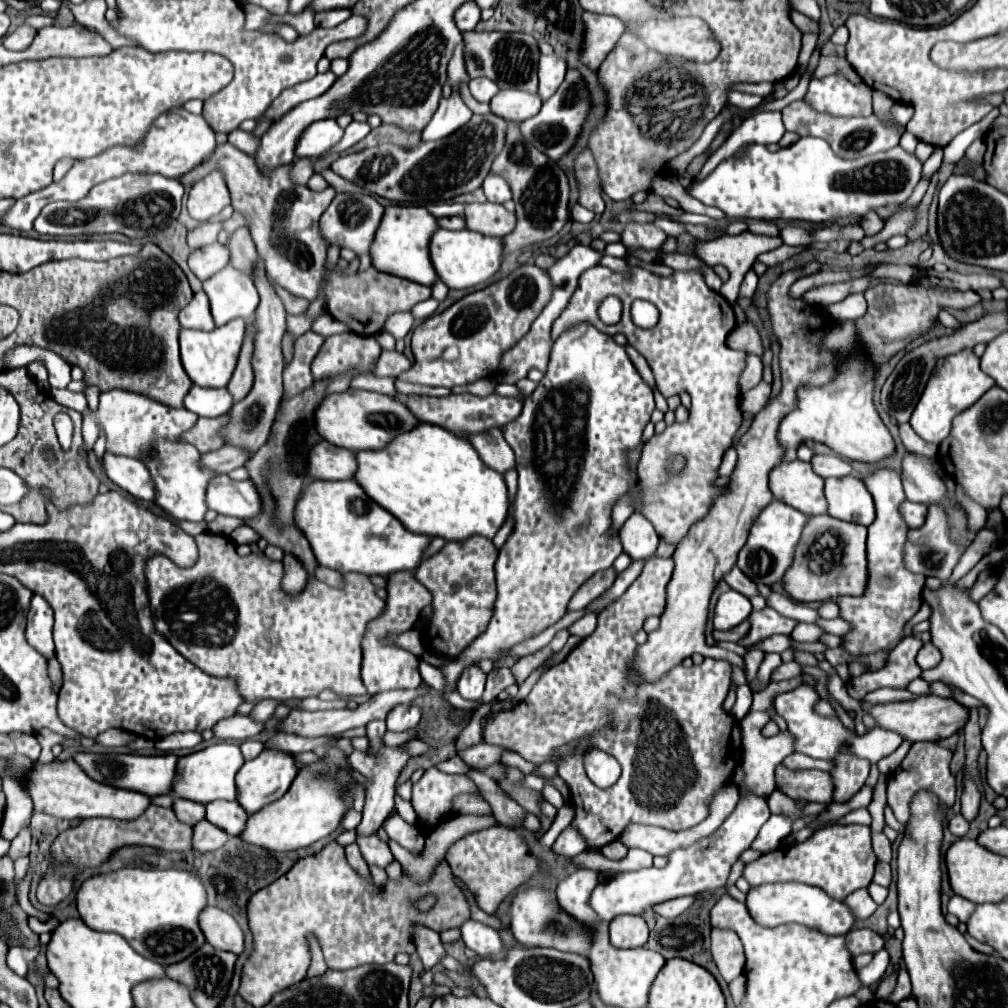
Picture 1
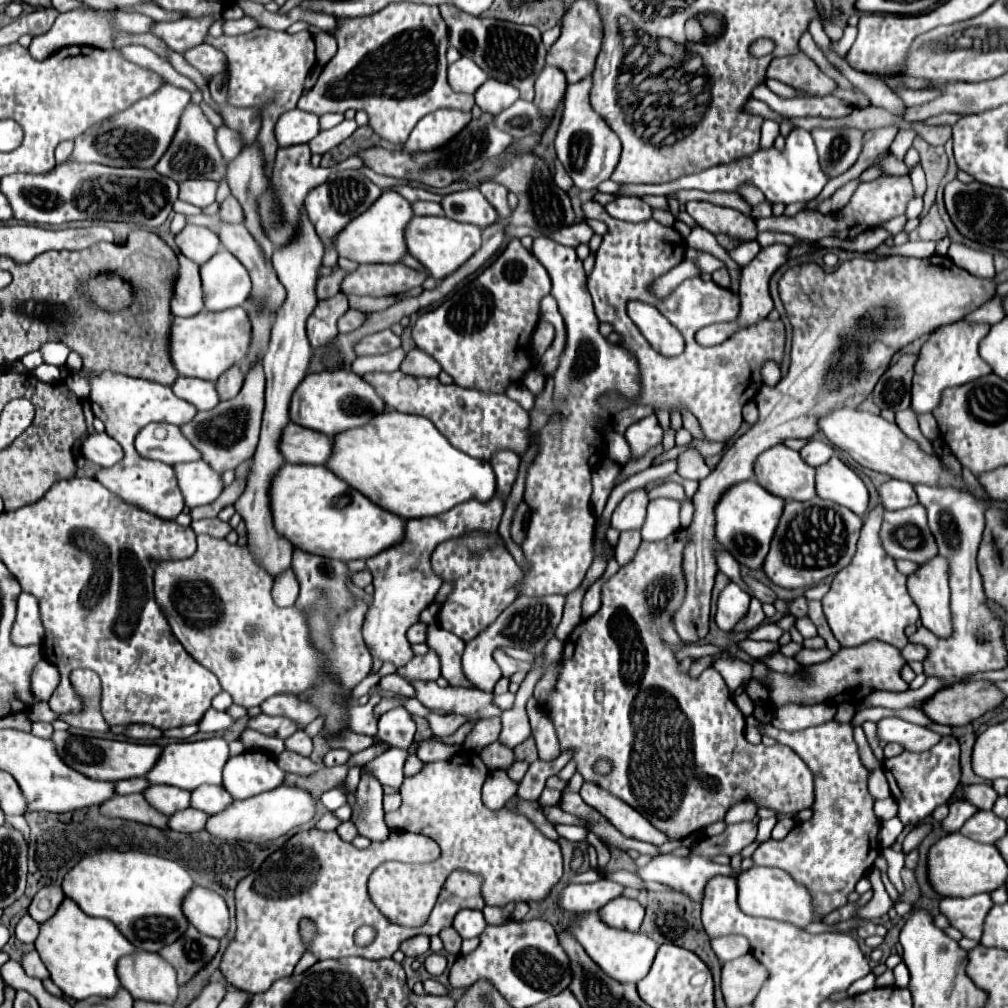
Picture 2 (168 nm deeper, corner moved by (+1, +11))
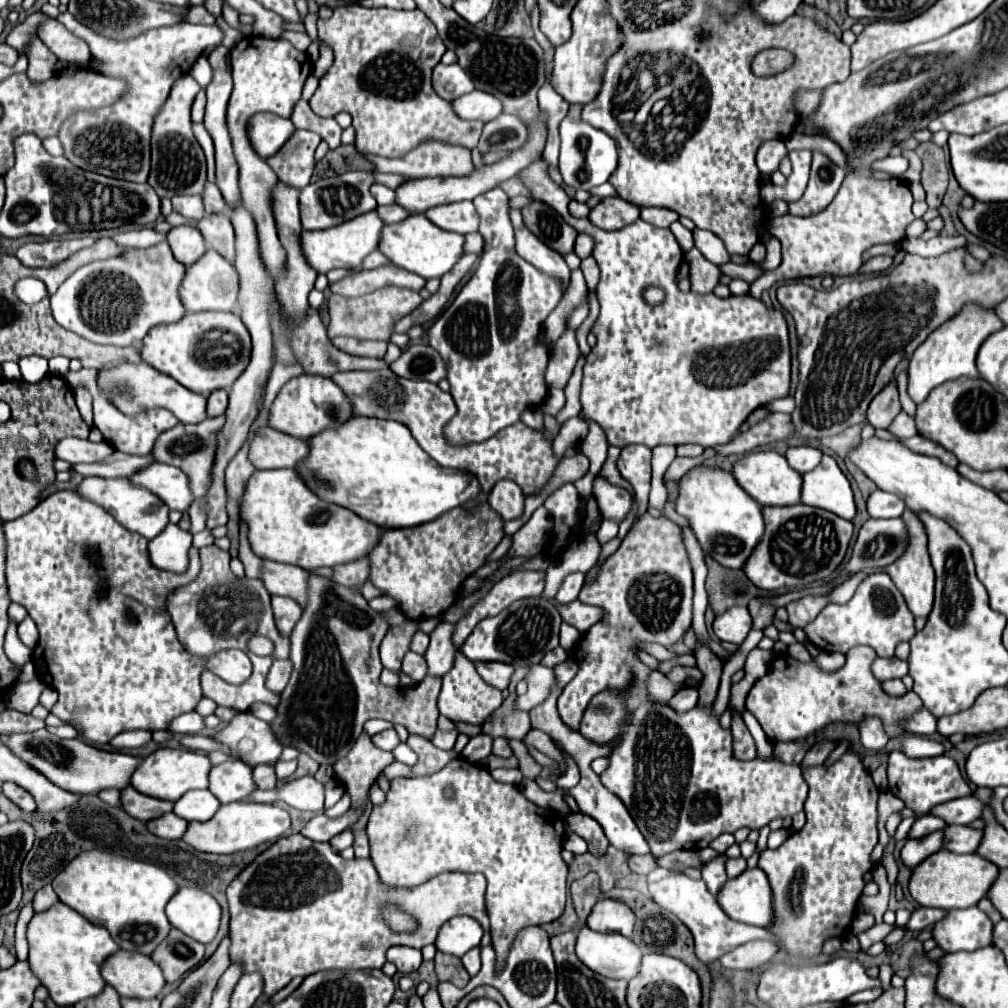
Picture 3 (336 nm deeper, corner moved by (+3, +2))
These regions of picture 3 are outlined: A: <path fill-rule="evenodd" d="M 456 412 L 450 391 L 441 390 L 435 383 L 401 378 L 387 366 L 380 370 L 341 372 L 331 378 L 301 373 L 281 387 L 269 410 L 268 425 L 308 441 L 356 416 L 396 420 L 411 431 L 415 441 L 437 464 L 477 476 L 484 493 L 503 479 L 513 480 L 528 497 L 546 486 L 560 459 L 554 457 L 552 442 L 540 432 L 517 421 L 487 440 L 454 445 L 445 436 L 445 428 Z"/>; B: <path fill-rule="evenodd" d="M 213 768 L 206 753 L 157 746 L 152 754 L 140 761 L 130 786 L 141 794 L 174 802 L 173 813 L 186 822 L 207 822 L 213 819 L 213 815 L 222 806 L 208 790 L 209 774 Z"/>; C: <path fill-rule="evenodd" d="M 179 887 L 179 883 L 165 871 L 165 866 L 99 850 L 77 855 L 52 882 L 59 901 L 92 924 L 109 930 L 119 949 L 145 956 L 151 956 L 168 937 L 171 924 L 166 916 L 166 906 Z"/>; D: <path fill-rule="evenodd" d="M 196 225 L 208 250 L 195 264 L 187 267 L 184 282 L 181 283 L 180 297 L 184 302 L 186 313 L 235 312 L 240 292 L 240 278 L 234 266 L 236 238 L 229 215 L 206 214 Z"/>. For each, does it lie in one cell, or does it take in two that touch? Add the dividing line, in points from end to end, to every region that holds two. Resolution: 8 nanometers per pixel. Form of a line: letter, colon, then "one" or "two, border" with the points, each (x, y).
A: two, border (330, 379), (350, 397), (352, 409), (356, 415)
B: two, border (207, 789), (190, 789), (174, 803)
C: one
D: two, border (208, 249), (214, 249), (233, 263)

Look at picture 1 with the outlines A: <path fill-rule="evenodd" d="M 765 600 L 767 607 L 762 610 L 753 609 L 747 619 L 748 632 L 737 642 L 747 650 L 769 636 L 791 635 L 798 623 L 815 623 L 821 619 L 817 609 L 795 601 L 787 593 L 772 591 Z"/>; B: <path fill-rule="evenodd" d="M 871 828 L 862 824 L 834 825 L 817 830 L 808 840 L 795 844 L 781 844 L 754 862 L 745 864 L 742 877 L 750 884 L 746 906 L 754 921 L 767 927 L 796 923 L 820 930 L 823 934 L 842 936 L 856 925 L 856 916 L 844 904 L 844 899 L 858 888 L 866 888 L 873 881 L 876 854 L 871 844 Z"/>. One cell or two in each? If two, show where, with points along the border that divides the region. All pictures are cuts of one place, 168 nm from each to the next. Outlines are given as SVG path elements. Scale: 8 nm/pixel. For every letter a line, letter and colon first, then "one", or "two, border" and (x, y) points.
A: two, border (767, 607), (771, 607), (799, 622)
B: two, border (751, 888), (755, 885), (777, 881), (800, 881), (821, 887), (832, 897), (843, 901)

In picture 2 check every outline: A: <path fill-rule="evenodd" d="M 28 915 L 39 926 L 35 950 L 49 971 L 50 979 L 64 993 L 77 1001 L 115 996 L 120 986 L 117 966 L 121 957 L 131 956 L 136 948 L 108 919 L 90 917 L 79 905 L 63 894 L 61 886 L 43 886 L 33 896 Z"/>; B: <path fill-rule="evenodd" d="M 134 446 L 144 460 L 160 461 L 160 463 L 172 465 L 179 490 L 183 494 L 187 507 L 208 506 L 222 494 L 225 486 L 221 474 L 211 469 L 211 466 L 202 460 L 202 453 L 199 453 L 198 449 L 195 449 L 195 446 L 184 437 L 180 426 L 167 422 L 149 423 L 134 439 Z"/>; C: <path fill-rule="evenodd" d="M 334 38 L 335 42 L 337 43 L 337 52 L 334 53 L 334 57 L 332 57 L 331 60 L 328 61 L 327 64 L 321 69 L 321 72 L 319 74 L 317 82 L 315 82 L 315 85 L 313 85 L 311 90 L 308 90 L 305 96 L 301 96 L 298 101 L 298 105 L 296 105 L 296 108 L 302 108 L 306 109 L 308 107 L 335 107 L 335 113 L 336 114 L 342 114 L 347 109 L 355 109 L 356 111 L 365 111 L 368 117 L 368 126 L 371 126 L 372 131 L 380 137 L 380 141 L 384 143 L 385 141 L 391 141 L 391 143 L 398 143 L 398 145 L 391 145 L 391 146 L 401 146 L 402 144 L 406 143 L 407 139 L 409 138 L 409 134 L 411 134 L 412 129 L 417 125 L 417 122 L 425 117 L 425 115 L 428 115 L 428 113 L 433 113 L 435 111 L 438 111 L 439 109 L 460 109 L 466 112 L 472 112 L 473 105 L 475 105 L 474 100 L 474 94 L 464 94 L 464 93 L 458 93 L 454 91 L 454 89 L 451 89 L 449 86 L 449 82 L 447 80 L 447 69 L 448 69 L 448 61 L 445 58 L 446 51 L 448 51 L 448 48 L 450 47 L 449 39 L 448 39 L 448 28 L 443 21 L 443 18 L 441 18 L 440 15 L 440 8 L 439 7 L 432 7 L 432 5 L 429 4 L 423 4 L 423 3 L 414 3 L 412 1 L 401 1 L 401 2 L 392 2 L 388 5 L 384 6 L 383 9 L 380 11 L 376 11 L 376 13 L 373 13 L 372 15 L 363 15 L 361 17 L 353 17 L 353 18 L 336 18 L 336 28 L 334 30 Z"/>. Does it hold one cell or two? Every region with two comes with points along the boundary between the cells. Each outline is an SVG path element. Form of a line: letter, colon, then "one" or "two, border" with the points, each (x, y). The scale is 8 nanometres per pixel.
A: two, border (65, 895), (53, 914), (40, 924)
B: two, border (201, 460), (184, 461), (182, 463), (175, 463), (172, 466)
C: one

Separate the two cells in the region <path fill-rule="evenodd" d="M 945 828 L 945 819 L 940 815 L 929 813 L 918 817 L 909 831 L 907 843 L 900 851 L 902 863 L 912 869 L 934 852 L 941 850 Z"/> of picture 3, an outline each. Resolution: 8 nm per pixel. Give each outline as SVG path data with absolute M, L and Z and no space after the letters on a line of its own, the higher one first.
M931 813L918 817L911 831L909 831L908 839L924 838L933 832L946 828L945 819L940 815Z
M937 830L924 838L907 839L900 851L900 859L909 868L915 868L925 858L941 850L944 845L945 830Z

